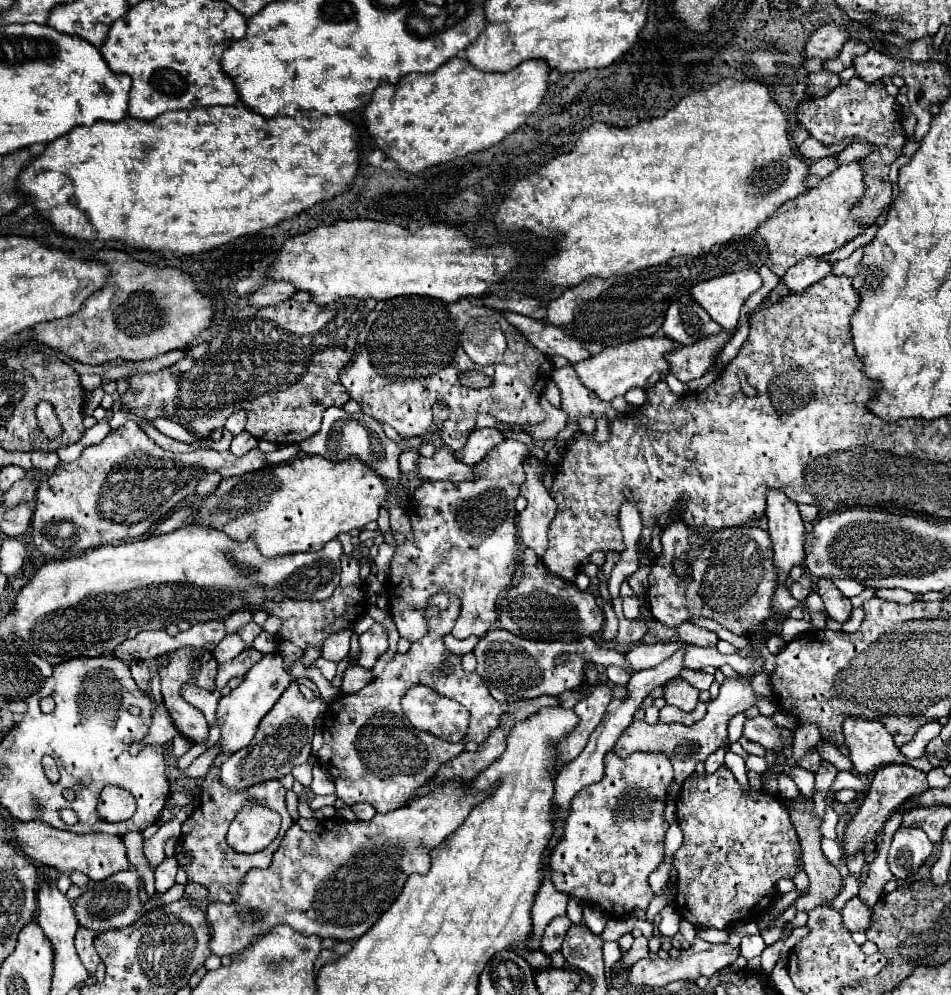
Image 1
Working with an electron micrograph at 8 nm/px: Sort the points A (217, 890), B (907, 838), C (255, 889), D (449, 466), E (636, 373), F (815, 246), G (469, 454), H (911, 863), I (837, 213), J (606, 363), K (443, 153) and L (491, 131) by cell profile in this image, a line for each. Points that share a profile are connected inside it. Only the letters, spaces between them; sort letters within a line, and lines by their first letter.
A
B H
C
D
E J
F I
G
K L

